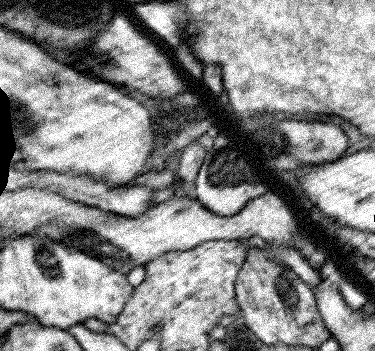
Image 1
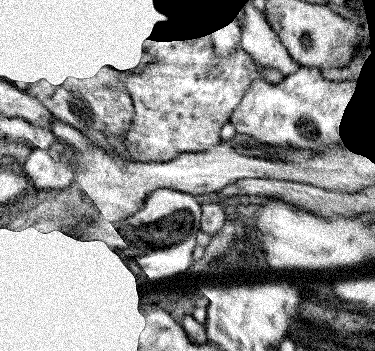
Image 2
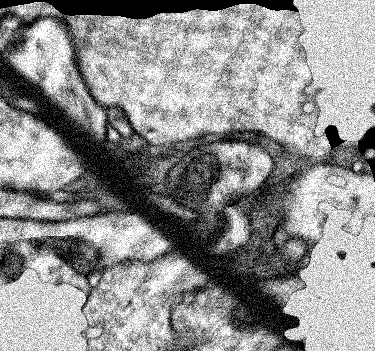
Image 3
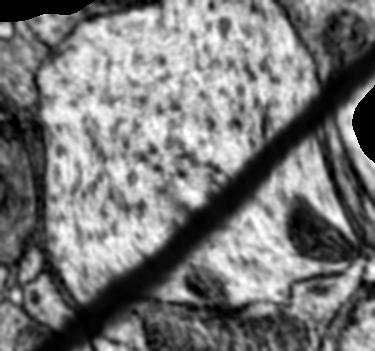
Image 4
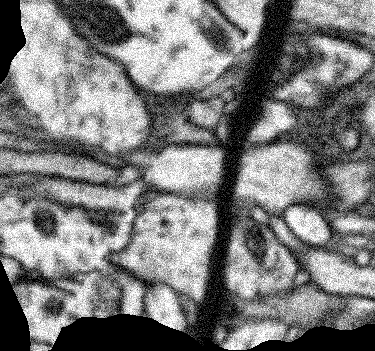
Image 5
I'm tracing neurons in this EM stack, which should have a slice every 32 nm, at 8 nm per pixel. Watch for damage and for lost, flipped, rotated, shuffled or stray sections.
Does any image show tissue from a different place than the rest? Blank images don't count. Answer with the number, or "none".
4

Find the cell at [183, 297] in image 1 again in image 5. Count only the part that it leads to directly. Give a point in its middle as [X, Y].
[188, 248]

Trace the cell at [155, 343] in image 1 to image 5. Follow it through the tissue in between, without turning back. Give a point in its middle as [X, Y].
[166, 318]

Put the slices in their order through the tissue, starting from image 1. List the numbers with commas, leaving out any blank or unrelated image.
1, 2, 3, 5

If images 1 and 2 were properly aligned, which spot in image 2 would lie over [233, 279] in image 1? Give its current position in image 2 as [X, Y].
[135, 113]

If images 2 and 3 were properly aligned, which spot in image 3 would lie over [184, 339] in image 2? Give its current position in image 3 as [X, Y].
[132, 116]

